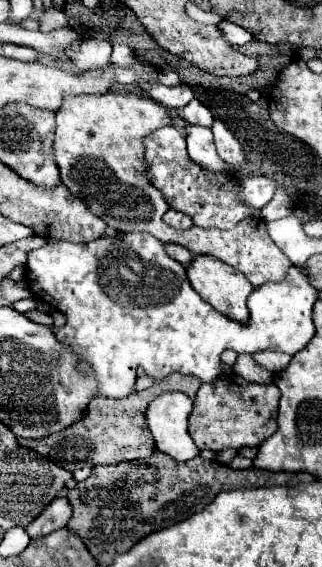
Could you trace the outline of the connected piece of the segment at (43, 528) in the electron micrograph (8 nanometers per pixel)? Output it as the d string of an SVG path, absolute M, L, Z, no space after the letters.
M58 495L28 527L28 535L34 539L34 537L40 537L40 535L48 535L56 529L62 529L66 527L66 523L70 521L72 517L72 507L68 503L68 499L64 495Z

